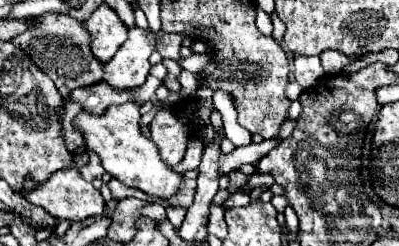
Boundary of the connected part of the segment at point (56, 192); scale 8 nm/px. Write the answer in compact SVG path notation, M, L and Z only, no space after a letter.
M59 170L55 172L45 184L29 192L27 200L35 206L41 206L45 212L49 212L55 218L67 218L67 220L85 220L89 216L101 216L105 210L105 200L101 192L87 182L77 170Z

